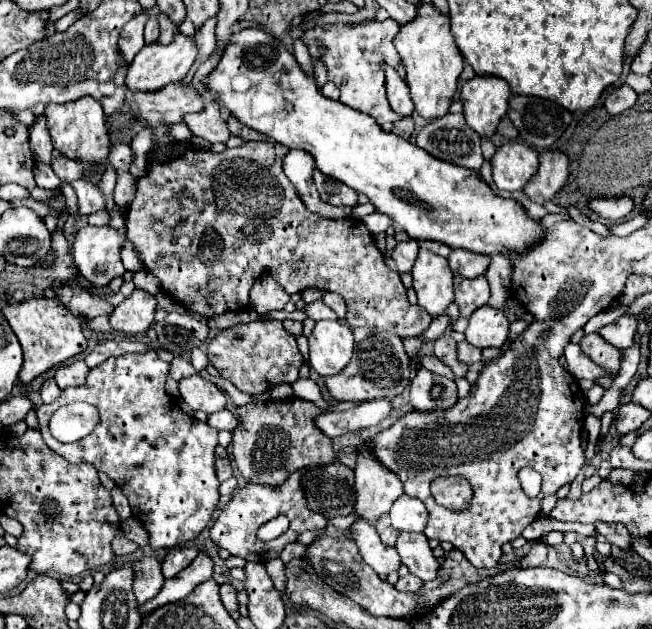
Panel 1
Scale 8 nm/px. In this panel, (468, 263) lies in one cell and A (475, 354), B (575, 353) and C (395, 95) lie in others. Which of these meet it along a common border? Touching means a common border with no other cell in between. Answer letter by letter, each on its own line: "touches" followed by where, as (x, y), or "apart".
A: apart
B: apart
C: apart

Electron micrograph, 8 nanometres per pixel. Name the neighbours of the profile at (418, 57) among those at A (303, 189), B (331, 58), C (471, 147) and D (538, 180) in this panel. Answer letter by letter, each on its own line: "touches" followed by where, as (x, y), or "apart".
A: apart
B: touches (396, 49)
C: touches (439, 118)
D: apart

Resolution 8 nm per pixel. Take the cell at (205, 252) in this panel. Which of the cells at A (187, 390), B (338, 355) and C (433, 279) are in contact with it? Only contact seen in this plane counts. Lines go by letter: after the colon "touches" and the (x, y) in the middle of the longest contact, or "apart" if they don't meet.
A: apart
B: touches (348, 325)
C: touches (425, 310)

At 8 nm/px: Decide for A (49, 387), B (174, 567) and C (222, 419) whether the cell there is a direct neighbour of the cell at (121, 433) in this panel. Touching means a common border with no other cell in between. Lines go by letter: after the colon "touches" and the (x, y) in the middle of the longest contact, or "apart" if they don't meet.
A: touches (54, 399)
B: touches (179, 546)
C: touches (211, 426)

